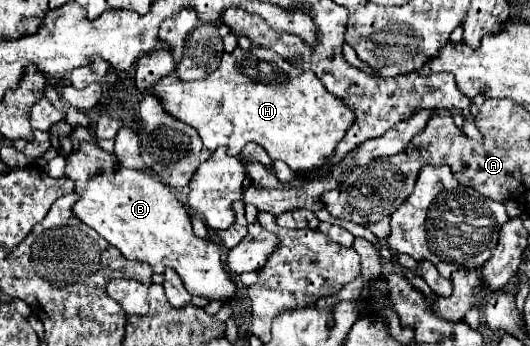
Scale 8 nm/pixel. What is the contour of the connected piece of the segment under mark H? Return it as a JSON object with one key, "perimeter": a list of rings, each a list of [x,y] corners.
{"perimeter":[[[237,47],[233,53],[223,53],[223,63],[207,79],[183,83],[175,73],[171,73],[167,79],[155,83],[151,91],[163,99],[165,109],[171,115],[199,131],[203,145],[209,151],[215,151],[217,147],[227,147],[229,155],[238,156],[245,143],[255,141],[267,149],[273,161],[281,159],[297,173],[327,163],[327,159],[335,155],[337,143],[345,137],[351,123],[355,123],[355,111],[343,99],[331,95],[315,73],[293,67],[281,55],[265,47]]]}

